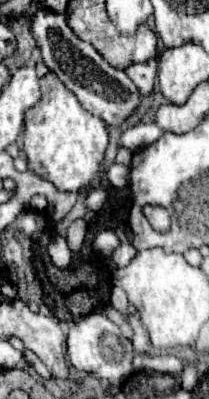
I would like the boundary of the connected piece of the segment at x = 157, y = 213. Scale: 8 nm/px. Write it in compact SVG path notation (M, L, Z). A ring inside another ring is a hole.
M144 206L142 212L144 212L144 216L148 218L148 222L152 224L154 230L166 232L170 228L170 214L164 208L160 208L160 206Z

